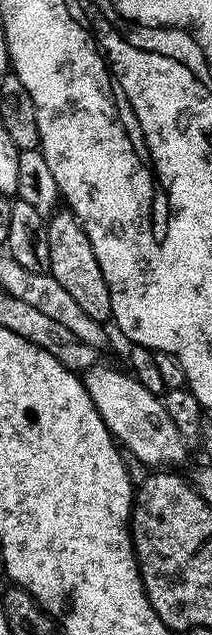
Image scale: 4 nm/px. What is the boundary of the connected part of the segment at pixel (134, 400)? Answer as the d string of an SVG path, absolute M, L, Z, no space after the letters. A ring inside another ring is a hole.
M96 365L81 375L83 390L89 393L91 406L97 409L99 420L105 421L108 436L133 452L148 468L171 469L174 463L185 462L188 444L184 443L181 433L177 433L177 425L173 425L169 413L165 413L162 398L145 389L134 375L123 371Z

